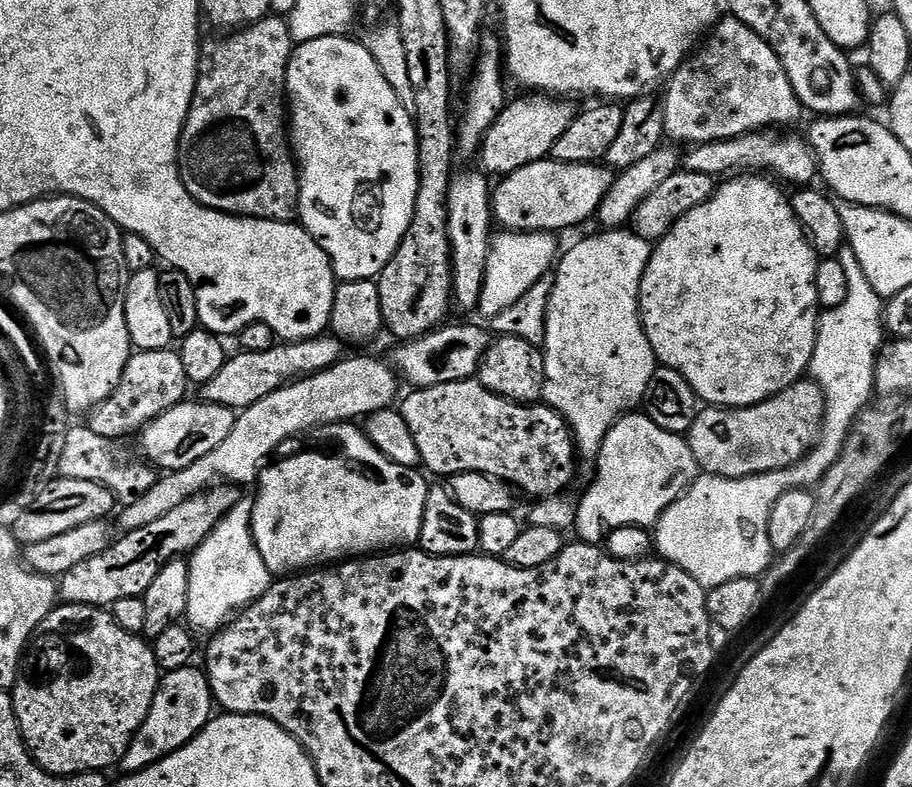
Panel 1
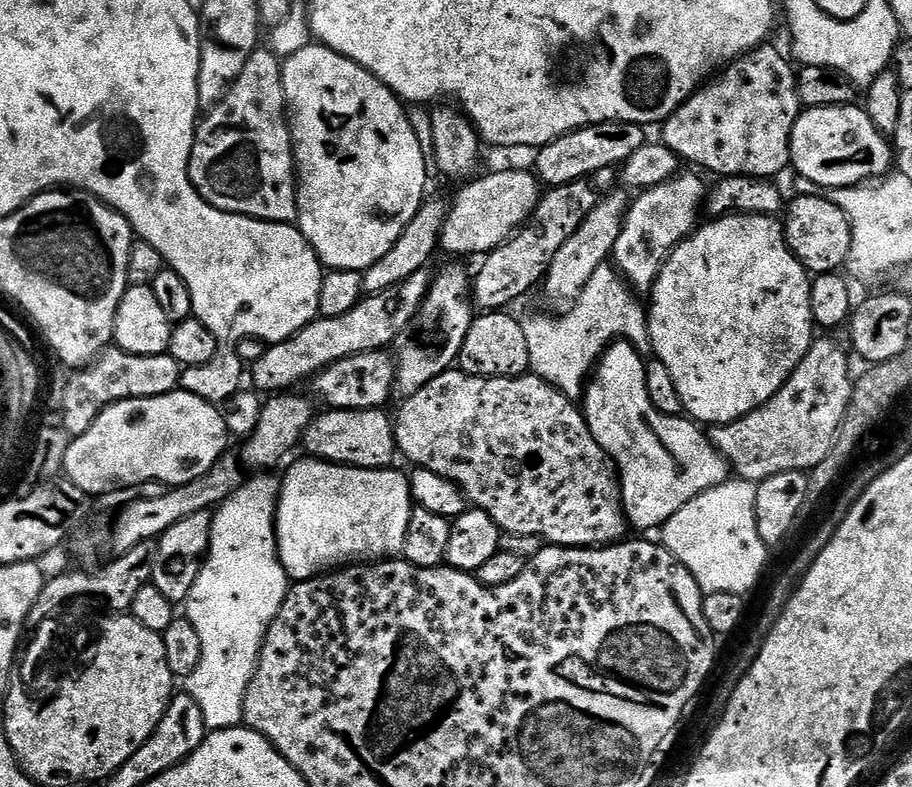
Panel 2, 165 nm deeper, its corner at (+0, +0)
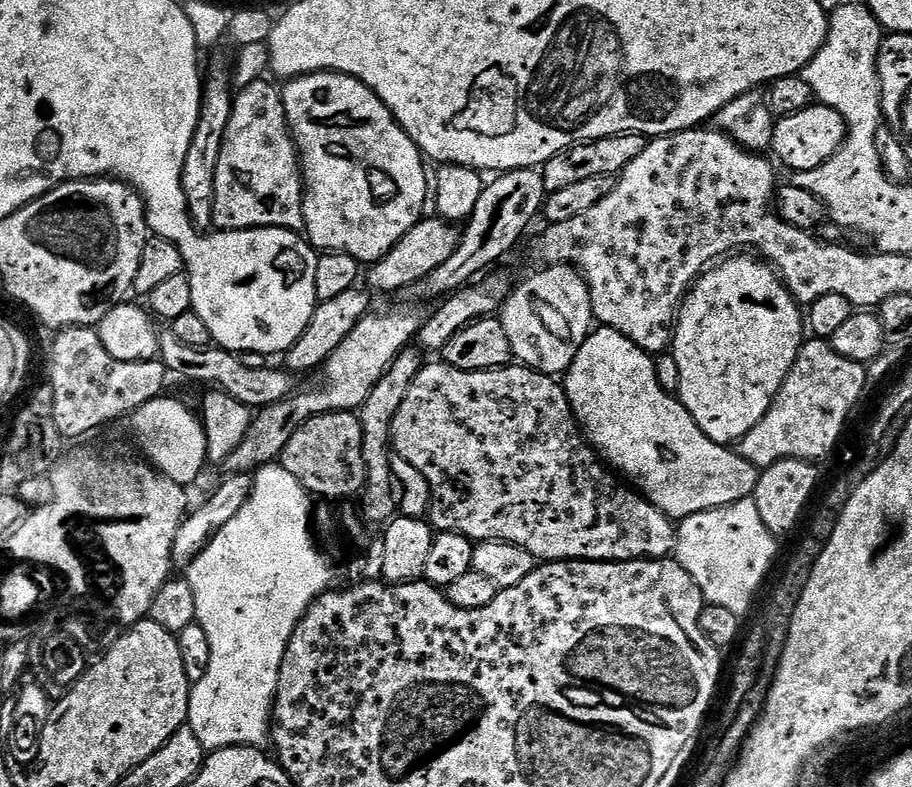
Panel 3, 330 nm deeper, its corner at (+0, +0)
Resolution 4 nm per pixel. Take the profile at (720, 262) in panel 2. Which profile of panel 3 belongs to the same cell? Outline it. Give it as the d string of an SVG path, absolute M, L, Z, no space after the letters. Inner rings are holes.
M736 254L731 258L721 259L719 263L709 267L694 281L692 287L688 289L688 293L684 295L684 302L680 305L680 314L676 318L676 330L672 333L670 351L674 362L678 362L678 378L680 379L678 399L680 403L686 406L686 410L692 415L694 422L698 422L698 426L711 440L725 446L735 445L743 436L750 434L750 430L754 430L754 426L758 426L758 422L762 422L766 410L770 410L778 390L786 382L786 378L798 358L800 346L805 339L805 313L802 311L801 305L797 304L796 299L792 297L792 291L784 285L777 269L752 254Z

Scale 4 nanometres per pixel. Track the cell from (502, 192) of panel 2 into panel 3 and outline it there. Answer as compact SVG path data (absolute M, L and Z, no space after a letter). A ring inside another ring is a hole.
M424 218L420 223L412 227L394 247L375 264L371 265L366 272L366 284L373 293L376 292L400 292L411 289L422 278L426 278L454 250L460 245L462 232L455 223L439 218Z

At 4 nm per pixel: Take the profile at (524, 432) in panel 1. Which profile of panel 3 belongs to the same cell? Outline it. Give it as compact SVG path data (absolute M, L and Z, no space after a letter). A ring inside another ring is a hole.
M443 362L425 363L418 375L413 378L410 394L406 394L406 402L402 402L402 407L394 418L392 446L395 455L410 462L410 466L414 466L414 470L418 470L418 474L422 474L422 478L426 478L430 489L427 519L436 532L458 532L473 542L504 540L507 544L517 544L519 548L525 548L540 562L663 560L671 557L676 547L677 525L666 514L662 514L662 510L655 508L639 492L629 487L619 475L613 474L605 467L601 457L582 435L582 429L572 414L572 407L568 401L568 395L564 392L563 383L555 375L547 372L535 372L533 368L523 366L505 366L471 372L470 370L458 370Z

